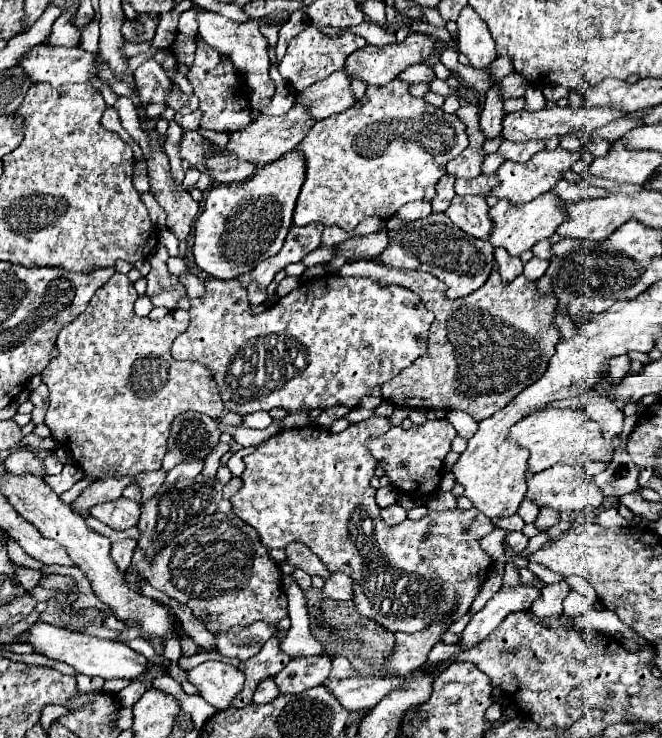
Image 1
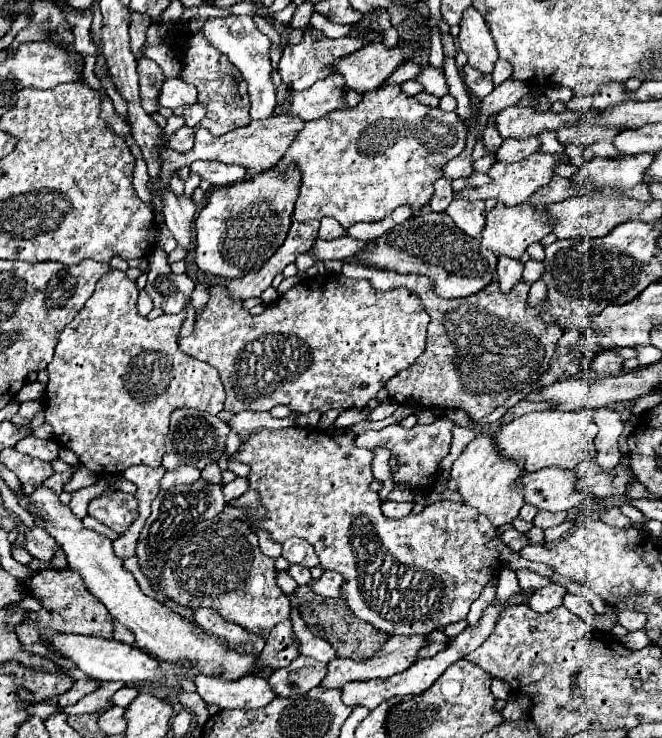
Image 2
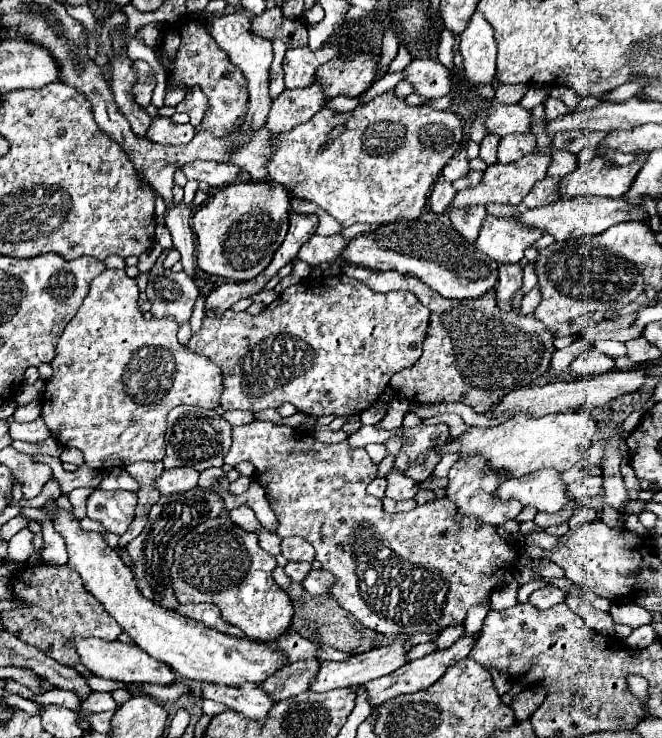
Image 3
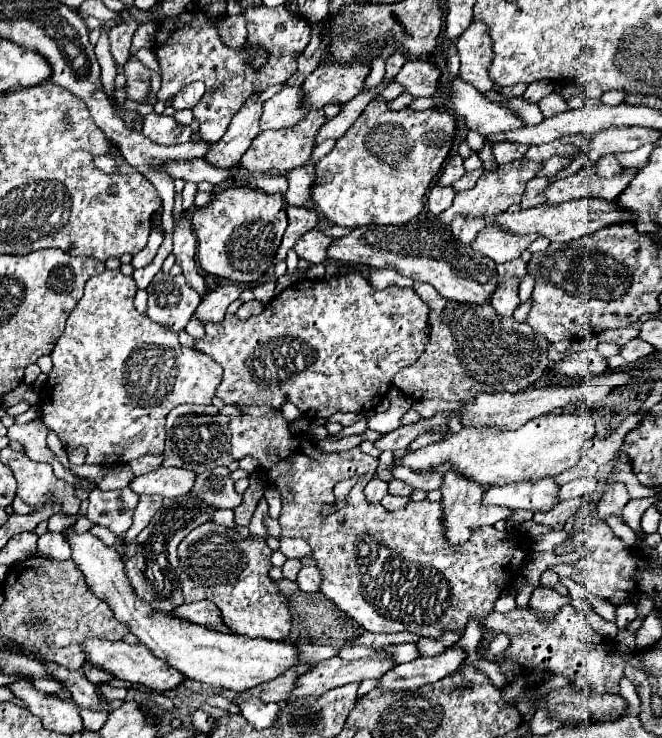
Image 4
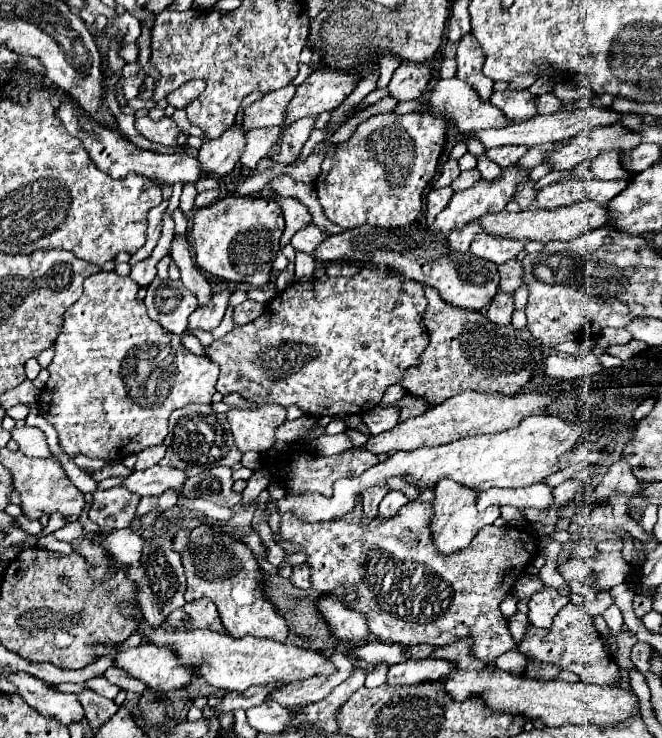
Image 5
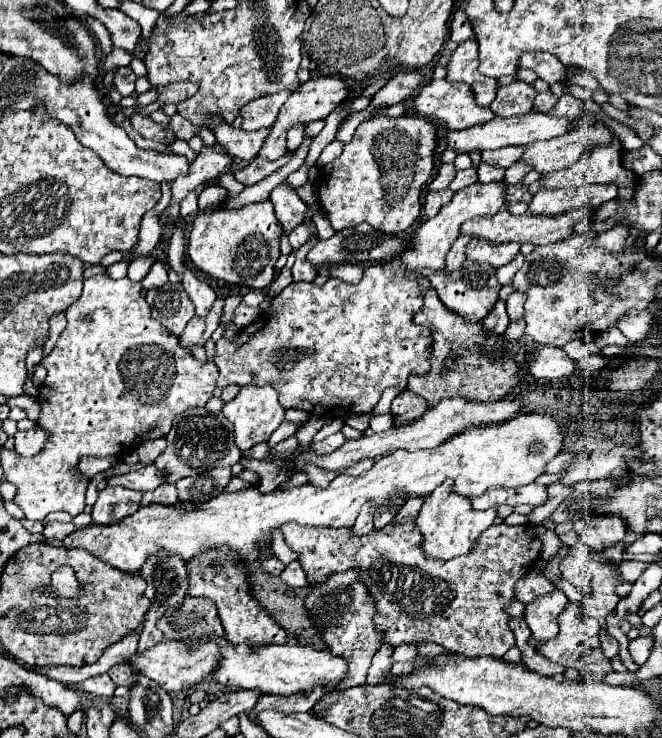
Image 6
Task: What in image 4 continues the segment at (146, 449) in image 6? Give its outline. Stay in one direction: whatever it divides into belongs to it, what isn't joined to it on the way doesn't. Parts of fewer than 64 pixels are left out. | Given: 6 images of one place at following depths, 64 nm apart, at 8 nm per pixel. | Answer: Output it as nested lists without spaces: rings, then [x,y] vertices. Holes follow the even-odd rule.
[[[163,454],[145,455],[137,460],[130,462],[130,468],[134,475],[147,474],[162,465],[164,460]]]

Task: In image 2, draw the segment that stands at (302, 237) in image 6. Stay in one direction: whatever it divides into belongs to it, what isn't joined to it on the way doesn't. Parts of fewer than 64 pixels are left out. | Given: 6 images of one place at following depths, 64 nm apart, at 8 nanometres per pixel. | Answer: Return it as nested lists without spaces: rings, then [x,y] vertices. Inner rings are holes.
[[[340,236],[334,240],[318,238],[308,252],[314,254],[314,258],[318,262],[328,262],[328,260],[346,260],[346,258],[354,256],[358,250],[362,250],[362,246],[364,246],[364,242],[354,240],[350,236]]]

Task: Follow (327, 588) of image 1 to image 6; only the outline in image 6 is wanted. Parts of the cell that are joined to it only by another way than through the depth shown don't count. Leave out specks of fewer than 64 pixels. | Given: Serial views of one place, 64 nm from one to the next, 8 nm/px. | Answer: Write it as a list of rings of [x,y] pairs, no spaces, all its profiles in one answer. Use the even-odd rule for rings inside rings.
[[[298,560],[286,564],[286,570],[280,574],[280,578],[282,578],[288,586],[300,586],[300,588],[306,586],[306,574],[304,574],[304,570],[302,570],[302,566],[300,566]]]

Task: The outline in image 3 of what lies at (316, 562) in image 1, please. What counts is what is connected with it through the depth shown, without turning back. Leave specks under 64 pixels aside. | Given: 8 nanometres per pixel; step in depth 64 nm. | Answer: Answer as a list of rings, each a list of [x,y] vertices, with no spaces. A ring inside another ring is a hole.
[[[298,536],[284,538],[281,542],[281,554],[294,562],[312,562],[314,548],[307,540]]]

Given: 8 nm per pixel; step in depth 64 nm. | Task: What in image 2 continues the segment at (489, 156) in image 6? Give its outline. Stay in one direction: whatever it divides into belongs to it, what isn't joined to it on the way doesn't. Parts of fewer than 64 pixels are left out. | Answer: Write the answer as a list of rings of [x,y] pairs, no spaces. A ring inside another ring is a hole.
[[[530,136],[530,138],[506,138],[502,146],[496,152],[496,158],[502,162],[520,162],[528,158],[532,152],[536,152],[540,146],[540,140]]]

